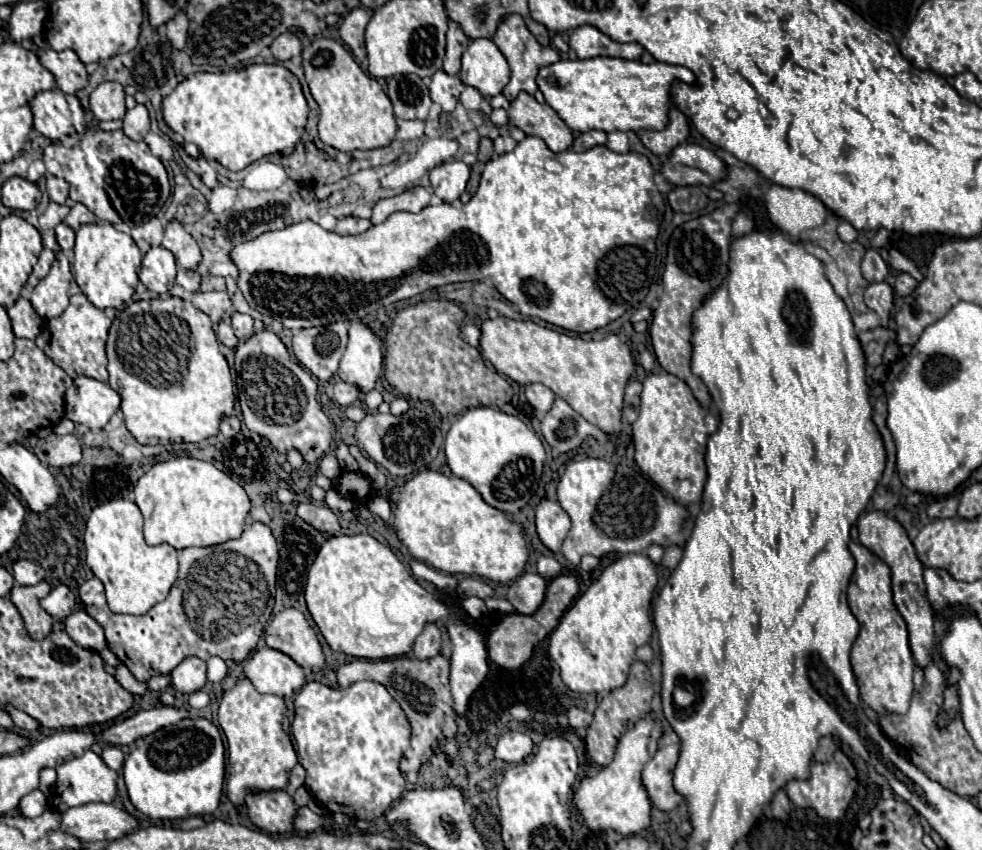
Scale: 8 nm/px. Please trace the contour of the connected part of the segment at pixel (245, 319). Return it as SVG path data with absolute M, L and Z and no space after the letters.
M234 314L232 316L232 326L234 326L234 334L238 338L250 338L254 334L254 320L248 314Z

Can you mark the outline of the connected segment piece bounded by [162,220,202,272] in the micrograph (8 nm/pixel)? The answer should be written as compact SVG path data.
M172 220L166 226L162 246L168 248L174 254L178 270L184 270L184 272L196 270L196 266L202 260L202 254L200 254L200 248L198 248L196 240L176 220Z

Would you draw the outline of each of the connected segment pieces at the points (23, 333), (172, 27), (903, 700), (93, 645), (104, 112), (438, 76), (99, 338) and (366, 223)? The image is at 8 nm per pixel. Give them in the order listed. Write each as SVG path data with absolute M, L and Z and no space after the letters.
M22 296L8 308L8 316L12 320L12 328L18 338L34 340L42 330L42 318L36 314L30 300Z
M178 12L172 20L166 22L166 34L170 38L170 42L180 50L186 44L186 36L188 36L188 18L184 12Z
M850 544L856 570L848 586L848 604L860 622L860 634L852 646L850 664L860 688L860 698L878 714L906 714L914 692L912 672L914 658L908 646L908 630L904 618L892 602L890 568L862 544Z
M76 610L72 612L66 620L66 632L68 636L82 648L94 650L94 652L102 652L106 648L106 638L104 638L104 630L100 628L100 624L90 618L84 610Z
M102 82L90 94L90 110L98 120L120 120L126 112L122 84Z
M438 70L432 76L432 82L430 82L432 102L440 104L444 112L452 112L456 108L456 102L460 98L462 90L464 90L464 84L458 76L450 76L444 70Z
M82 292L70 296L70 304L64 310L62 316L48 320L46 328L42 330L42 334L36 338L36 344L48 354L48 358L52 358L70 378L78 378L78 376L90 376L96 378L100 382L108 380L108 372L106 372L106 352L104 352L104 344L108 338L108 328L110 328L112 320L100 310L96 308Z
M346 216L346 218L340 218L340 220L338 220L336 234L340 234L340 236L348 236L348 234L360 234L360 232L366 232L370 226L372 226L372 222L370 222L370 220L362 220L362 218Z

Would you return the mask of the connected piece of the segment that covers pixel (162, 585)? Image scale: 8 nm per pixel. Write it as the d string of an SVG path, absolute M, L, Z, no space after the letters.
M110 500L96 506L84 530L86 564L104 582L108 606L116 614L146 614L168 596L178 578L176 548L170 544L148 546L142 536L142 512L132 500Z

